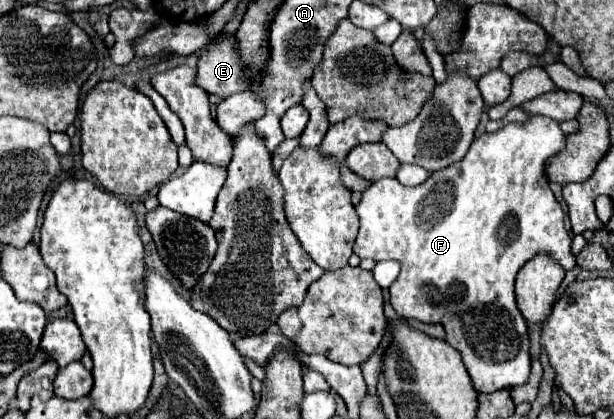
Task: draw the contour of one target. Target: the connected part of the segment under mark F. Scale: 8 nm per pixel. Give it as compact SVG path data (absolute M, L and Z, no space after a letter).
M528 114L526 122L508 122L496 132L484 132L482 136L478 136L470 144L470 150L466 152L466 156L460 162L454 162L452 166L448 166L444 170L432 172L428 176L428 180L422 182L420 186L401 186L395 178L376 180L370 188L366 188L362 192L362 200L356 206L356 212L360 216L360 232L358 232L358 238L354 242L354 254L358 254L360 258L372 258L372 260L394 258L402 264L400 276L390 286L390 302L392 302L396 314L402 316L402 318L416 318L416 320L426 322L426 324L442 324L446 328L448 344L452 344L462 354L462 362L464 362L464 366L466 366L466 370L472 378L472 384L474 384L476 392L496 392L496 390L502 390L502 388L512 388L512 386L524 384L528 380L528 374L530 374L528 324L526 324L526 320L524 320L524 316L522 316L522 312L516 304L516 296L514 296L514 278L516 278L518 270L530 258L534 258L534 254L540 254L540 252L554 254L554 258L566 270L570 270L576 264L576 256L572 254L572 238L568 236L568 232L564 228L564 212L562 212L560 204L556 202L556 198L550 190L548 178L546 178L548 158L556 156L560 150L564 150L564 146L566 146L566 134L560 130L560 126L554 118L540 116L540 114Z

